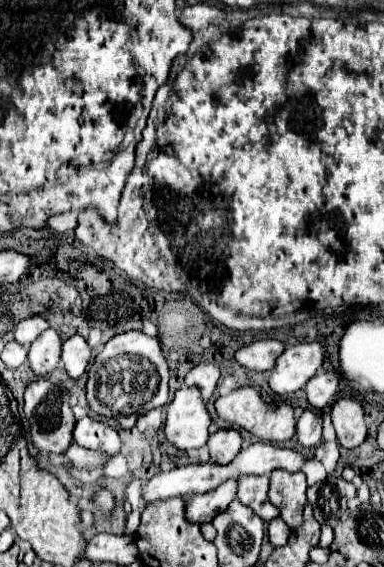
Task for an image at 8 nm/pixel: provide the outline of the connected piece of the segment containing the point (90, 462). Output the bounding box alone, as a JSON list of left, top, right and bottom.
[66,443,106,471]

